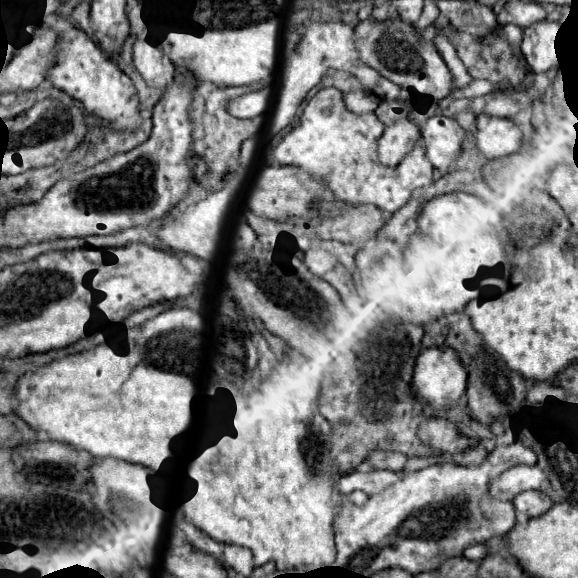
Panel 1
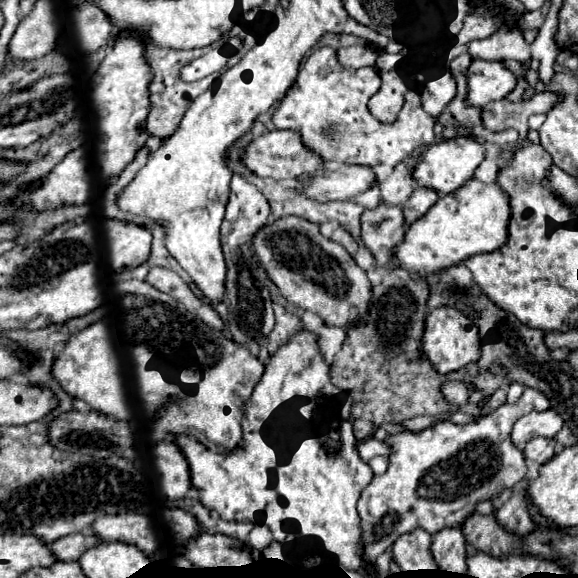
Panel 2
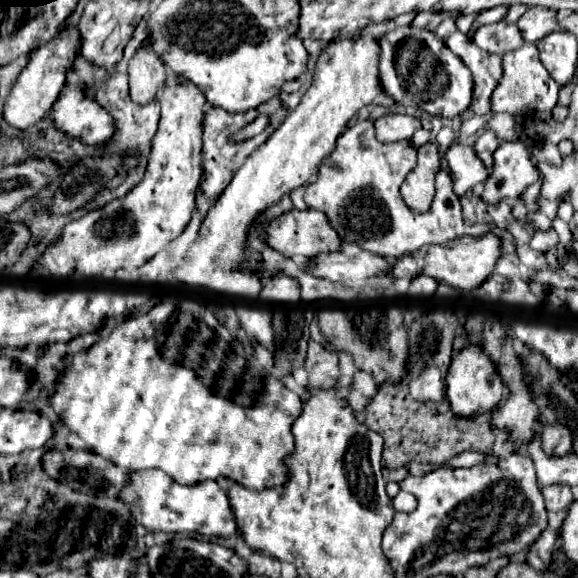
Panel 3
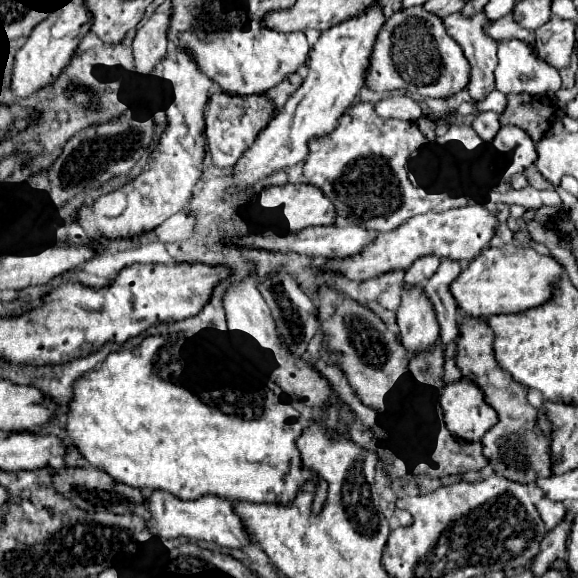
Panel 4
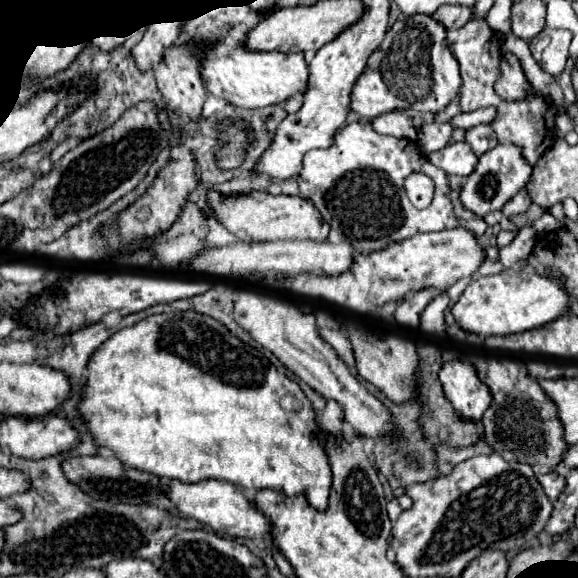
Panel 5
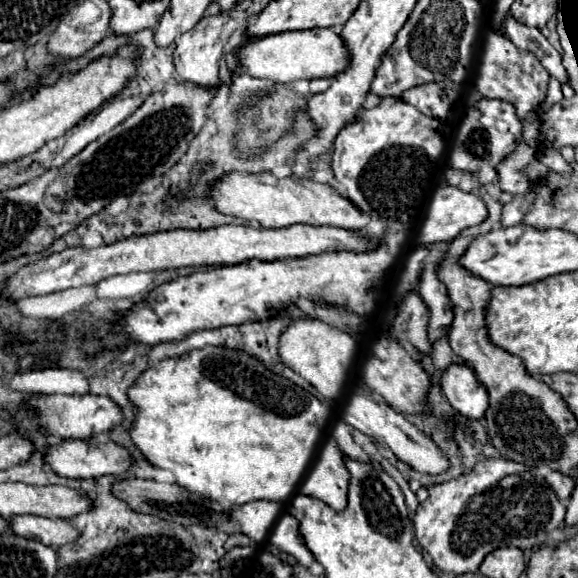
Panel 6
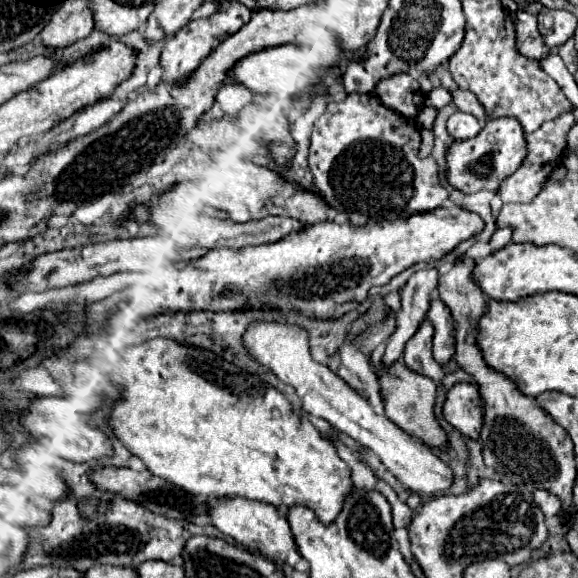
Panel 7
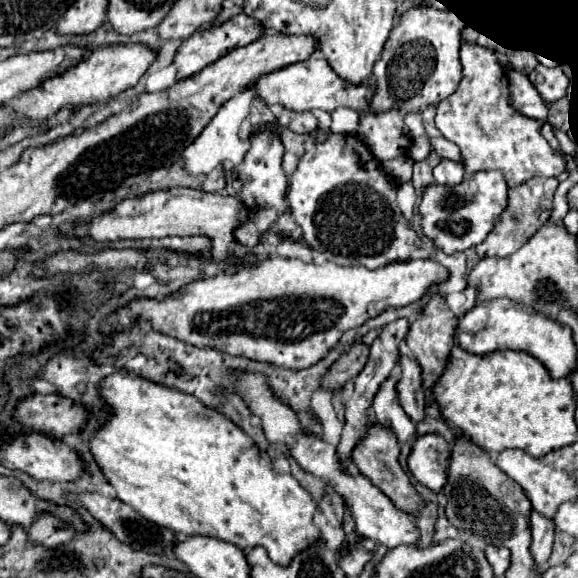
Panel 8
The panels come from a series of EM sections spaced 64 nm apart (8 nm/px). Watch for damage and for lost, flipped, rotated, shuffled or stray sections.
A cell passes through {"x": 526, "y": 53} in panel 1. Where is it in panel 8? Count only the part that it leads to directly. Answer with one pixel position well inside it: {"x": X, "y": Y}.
{"x": 551, "y": 83}

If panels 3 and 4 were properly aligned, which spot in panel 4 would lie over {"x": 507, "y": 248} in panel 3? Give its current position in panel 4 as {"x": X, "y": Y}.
{"x": 512, "y": 218}

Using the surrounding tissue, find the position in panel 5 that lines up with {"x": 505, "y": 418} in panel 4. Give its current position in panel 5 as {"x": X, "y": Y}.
{"x": 509, "y": 395}

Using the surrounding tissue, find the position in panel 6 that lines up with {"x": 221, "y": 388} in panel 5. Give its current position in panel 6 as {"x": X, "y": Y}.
{"x": 264, "y": 420}

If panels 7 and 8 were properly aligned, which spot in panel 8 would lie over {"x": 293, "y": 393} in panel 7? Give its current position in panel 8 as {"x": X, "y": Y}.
{"x": 257, "y": 428}

